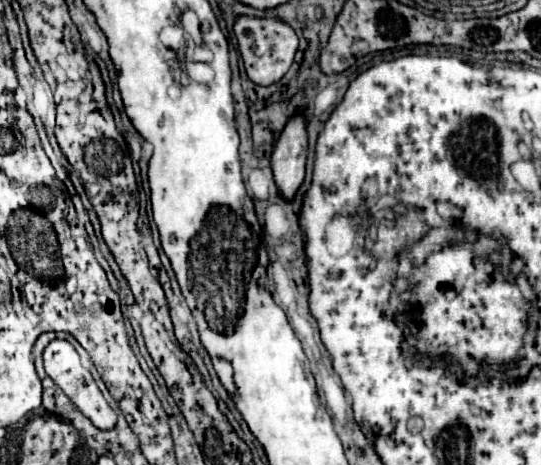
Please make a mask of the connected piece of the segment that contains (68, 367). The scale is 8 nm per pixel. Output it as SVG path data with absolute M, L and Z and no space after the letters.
M55 339L47 345L45 353L43 353L43 365L47 375L63 389L63 393L85 413L85 417L89 417L93 421L93 425L97 425L99 429L113 429L117 423L117 415L115 411L109 407L109 403L103 399L103 393L99 391L97 383L93 381L91 373L81 365L81 359L75 351L75 347L67 341Z

